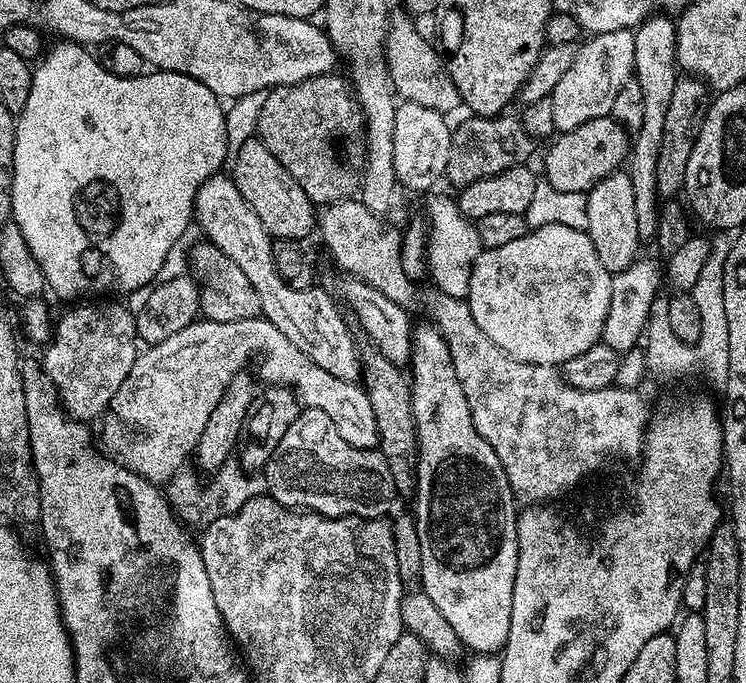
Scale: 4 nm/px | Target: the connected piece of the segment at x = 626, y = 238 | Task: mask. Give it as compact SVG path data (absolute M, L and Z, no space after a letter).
M627 171L610 173L586 195L586 231L590 242L594 242L594 250L598 250L598 258L608 272L624 272L631 264L636 263L642 247L638 234L638 213L634 211L634 186L630 186Z

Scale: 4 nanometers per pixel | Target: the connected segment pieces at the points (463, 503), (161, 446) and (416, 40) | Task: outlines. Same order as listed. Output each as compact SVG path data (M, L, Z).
M432 322L417 323L412 329L410 361L412 409L416 420L416 512L414 519L418 542L422 542L422 574L419 587L438 606L442 618L450 622L461 645L472 654L496 654L510 634L510 610L514 598L514 574L518 570L516 518L518 501L498 462L498 454L478 434L470 418L470 402L462 394L462 385L454 372L447 339Z
M205 318L197 319L195 324L186 326L186 330L178 330L178 334L170 334L170 338L166 338L166 342L161 344L153 344L145 347L143 351L137 355L134 366L130 366L130 374L126 374L126 382L122 382L122 386L118 386L118 394L114 394L110 405L110 411L103 417L104 423L104 448L111 459L123 468L128 468L132 472L138 473L142 478L146 478L157 486L164 486L168 483L176 472L183 469L189 462L190 457L196 451L196 443L202 438L202 430L206 430L206 422L210 422L210 414L218 406L218 402L222 398L222 394L226 390L226 386L230 386L232 379L240 372L245 371L249 366L248 360L254 359L260 363L260 372L258 376L265 385L268 386L283 386L291 388L296 394L296 399L300 401L304 408L313 408L314 410L322 410L322 414L330 417L330 422L334 422L338 426L338 434L342 434L342 438L346 442L350 442L350 446L358 446L359 448L376 448L380 443L378 438L378 422L374 422L374 410L370 410L370 398L367 392L359 383L343 380L342 378L334 378L334 374L329 374L328 371L322 370L322 366L318 366L315 362L310 362L310 358L306 358L306 354L302 354L302 350L298 350L298 346L294 346L294 342L290 342L290 338L286 338L286 334L282 334L282 330L278 330L278 326L274 326L269 320L257 318L246 321L232 322L214 322Z
M393 11L388 17L388 37L384 43L384 59L388 62L388 76L395 95L401 101L413 100L420 106L430 106L435 112L451 114L462 104L458 86L450 78L441 53L435 47L432 49L427 38L416 29L417 21L407 11L399 11Z

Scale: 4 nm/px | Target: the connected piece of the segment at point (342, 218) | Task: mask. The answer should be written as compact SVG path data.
M353 198L327 205L319 217L318 232L335 262L348 272L347 275L371 284L395 304L407 307L415 300L417 287L402 268L403 233L398 228L386 227L384 223L358 198Z

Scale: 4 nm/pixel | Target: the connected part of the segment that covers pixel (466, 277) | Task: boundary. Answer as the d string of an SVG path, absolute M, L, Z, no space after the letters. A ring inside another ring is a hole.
M438 196L428 206L428 251L429 277L433 278L440 294L448 297L467 299L469 294L470 274L473 264L483 249L475 223L466 219L461 213L459 203L455 199Z

